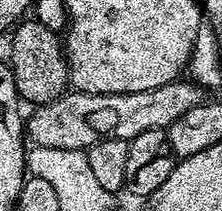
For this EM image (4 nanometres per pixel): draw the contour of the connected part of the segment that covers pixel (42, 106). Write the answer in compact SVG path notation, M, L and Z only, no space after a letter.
M180 77L174 83L141 93L109 93L94 95L74 89L53 101L40 103L25 119L25 135L36 147L81 151L106 139L126 139L145 133L145 129L166 129L189 109L197 109L205 101L204 88Z

